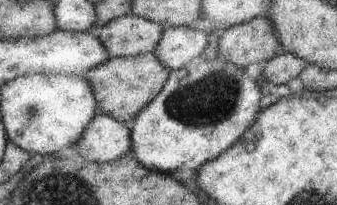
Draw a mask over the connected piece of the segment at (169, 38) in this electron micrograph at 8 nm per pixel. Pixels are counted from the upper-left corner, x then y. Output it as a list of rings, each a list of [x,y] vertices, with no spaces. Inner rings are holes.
[[[194,26],[167,28],[154,54],[168,70],[184,68],[204,52],[204,33],[197,31]]]

